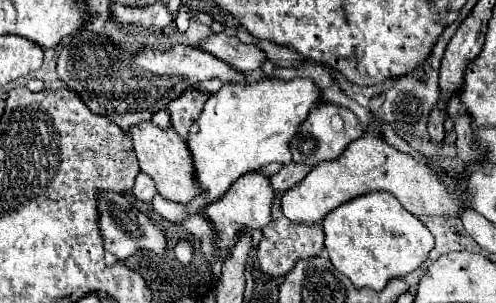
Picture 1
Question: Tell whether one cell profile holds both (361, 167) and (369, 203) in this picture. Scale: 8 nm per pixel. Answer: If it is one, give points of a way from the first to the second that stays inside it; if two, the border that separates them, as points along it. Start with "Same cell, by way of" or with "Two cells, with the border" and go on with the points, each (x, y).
Two cells, with the border (320, 224), (334, 208), (338, 208), (344, 202), (349, 202), (364, 194), (376, 192), (393, 194), (410, 214), (418, 217)

